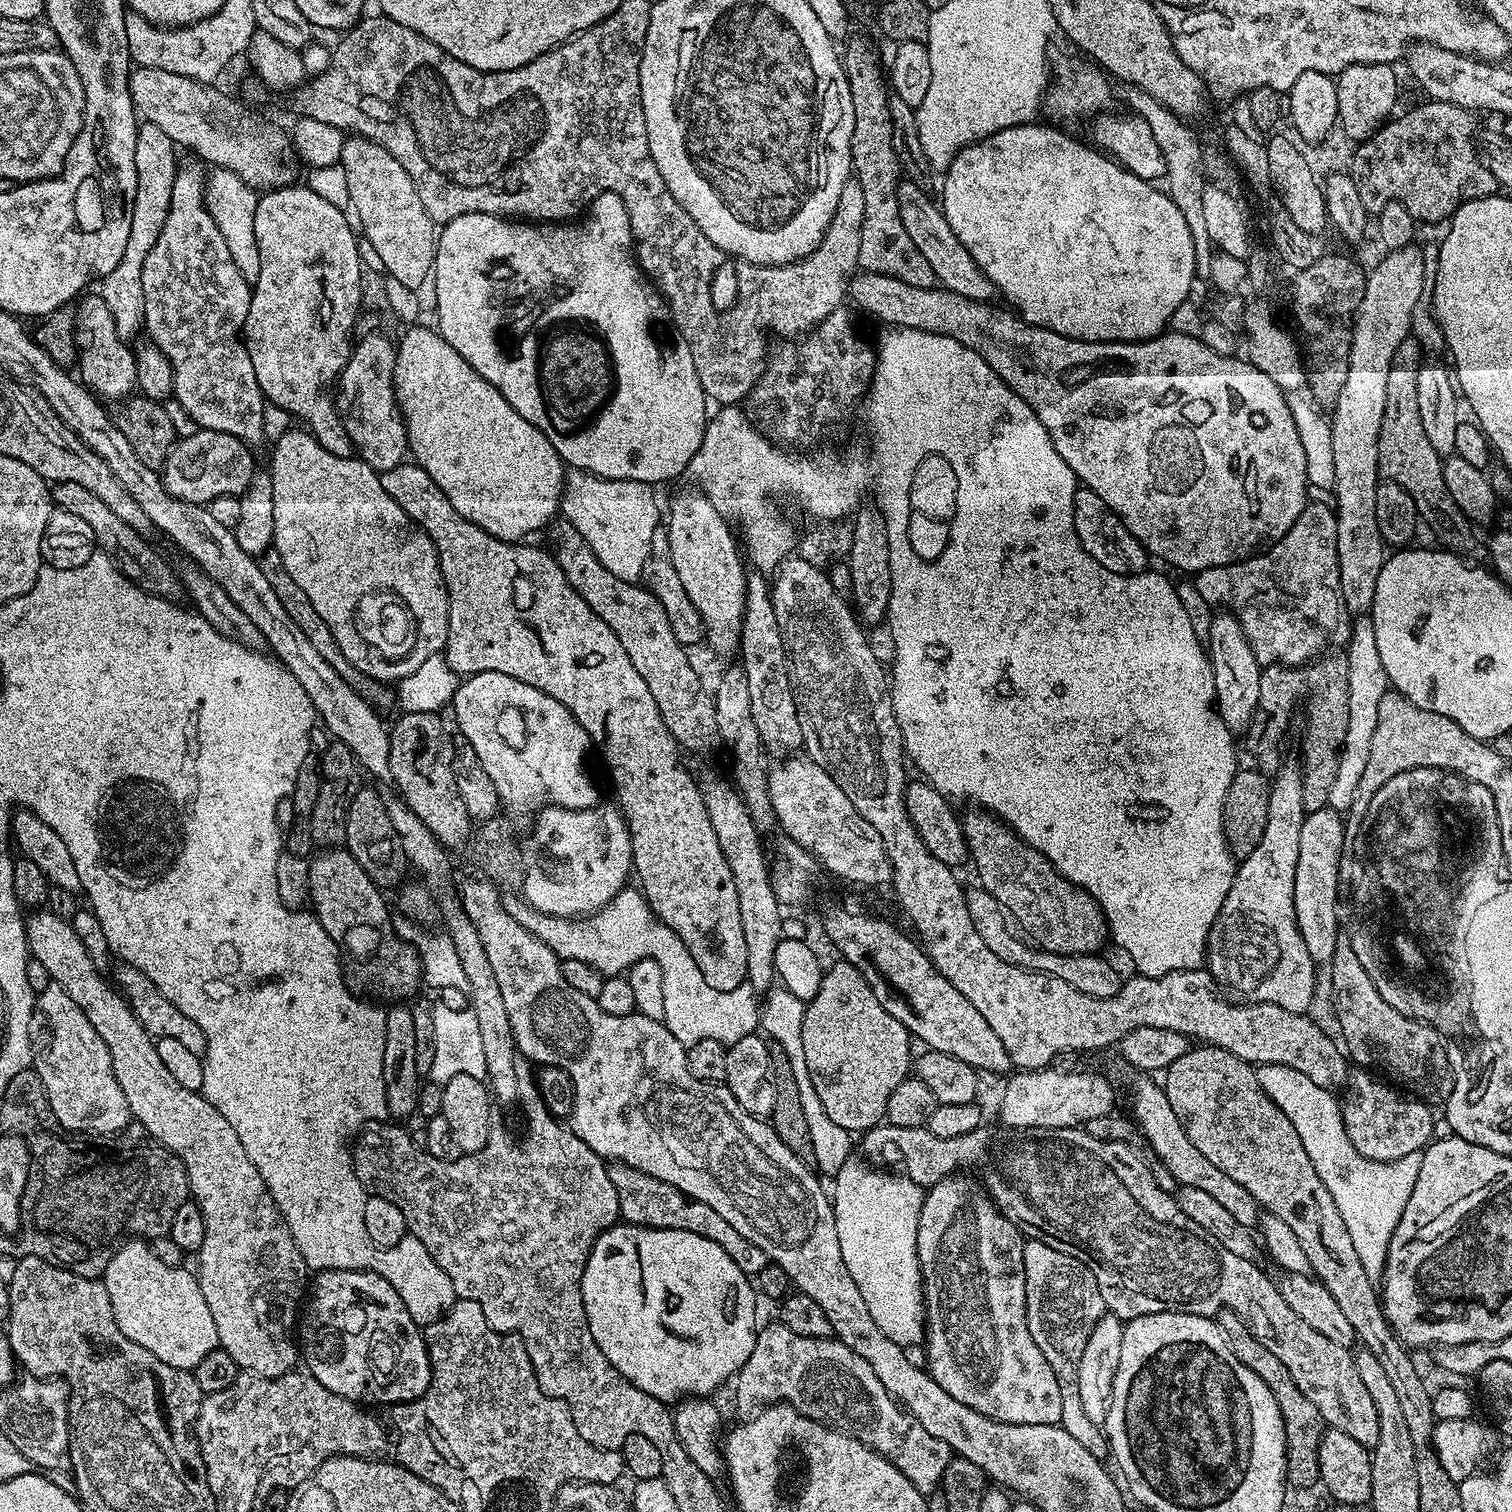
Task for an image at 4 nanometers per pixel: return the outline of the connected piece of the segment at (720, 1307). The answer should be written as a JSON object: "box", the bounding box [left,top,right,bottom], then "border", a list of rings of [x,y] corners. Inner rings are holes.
{"box":[582,1222,758,1402],"border":[[[617,1222],[611,1224],[594,1242],[588,1255],[586,1270],[582,1274],[582,1302],[586,1306],[586,1318],[590,1322],[590,1334],[594,1334],[594,1342],[598,1342],[598,1350],[606,1354],[606,1362],[622,1374],[638,1390],[650,1394],[665,1402],[679,1402],[688,1397],[704,1398],[715,1388],[731,1381],[742,1366],[746,1366],[746,1358],[750,1358],[754,1350],[758,1323],[756,1324],[756,1300],[758,1292],[753,1281],[730,1259],[730,1254],[718,1246],[718,1242],[710,1242],[710,1238],[702,1238],[702,1234],[690,1234],[690,1230],[674,1230],[673,1228],[647,1228],[637,1224]]]}

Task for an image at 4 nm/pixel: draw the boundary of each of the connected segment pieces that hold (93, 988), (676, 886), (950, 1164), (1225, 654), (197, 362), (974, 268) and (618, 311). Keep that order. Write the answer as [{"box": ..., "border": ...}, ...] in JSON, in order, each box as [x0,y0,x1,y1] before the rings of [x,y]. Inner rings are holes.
[{"box":[22,910,310,1378],"border":[[[36,910],[29,916],[32,917],[28,925],[22,928],[27,951],[46,966],[50,980],[62,986],[62,990],[66,990],[66,994],[82,1006],[82,1014],[90,1018],[90,1026],[94,1026],[102,1042],[106,1042],[106,1050],[110,1050],[110,1062],[114,1066],[114,1078],[118,1078],[118,1086],[122,1086],[122,1094],[126,1094],[132,1120],[184,1164],[191,1199],[200,1207],[204,1223],[202,1246],[198,1253],[198,1279],[202,1298],[206,1298],[214,1327],[218,1329],[220,1347],[230,1354],[230,1358],[234,1358],[237,1369],[254,1376],[274,1378],[293,1371],[298,1364],[298,1340],[294,1333],[310,1284],[310,1270],[280,1211],[276,1209],[266,1182],[262,1182],[262,1174],[258,1174],[254,1162],[250,1162],[238,1134],[234,1134],[234,1126],[226,1122],[226,1118],[222,1118],[210,1102],[206,1102],[204,1095],[186,1090],[186,1086],[180,1085],[167,1072],[162,1058],[158,1058],[156,1040],[149,1036],[142,1022],[138,1022],[124,996],[109,981],[108,985],[100,977],[103,976],[101,969],[96,968],[90,954],[86,954],[86,946],[82,946],[71,923],[56,917],[49,910]]]},{"box":[380,462,748,990],"border":[[[405,462],[394,466],[394,470],[386,470],[380,473],[380,481],[386,489],[386,494],[406,510],[406,514],[412,519],[424,533],[434,542],[436,553],[440,559],[440,569],[444,575],[444,585],[448,591],[448,640],[444,644],[444,655],[448,660],[448,665],[458,674],[471,674],[473,672],[493,672],[494,674],[510,674],[510,678],[518,678],[518,682],[526,682],[526,686],[534,686],[534,690],[542,690],[542,694],[550,694],[550,698],[558,698],[570,714],[574,714],[576,721],[586,730],[591,747],[600,751],[600,756],[604,759],[604,764],[608,767],[608,772],[612,775],[612,784],[616,787],[616,800],[621,816],[624,817],[628,824],[628,833],[632,839],[632,866],[634,876],[638,881],[638,887],[642,893],[643,899],[648,901],[649,906],[654,910],[654,914],[678,938],[682,938],[682,946],[690,950],[690,958],[698,965],[698,970],[702,970],[702,978],[706,978],[706,986],[714,986],[714,990],[734,990],[739,984],[745,983],[748,979],[746,970],[746,938],[742,934],[742,914],[738,914],[738,890],[734,886],[734,878],[730,874],[730,866],[720,849],[718,834],[714,834],[714,826],[708,817],[708,811],[704,805],[704,796],[700,792],[699,783],[687,772],[686,769],[680,768],[680,756],[682,749],[676,743],[676,739],[666,730],[662,722],[662,714],[658,714],[658,705],[654,702],[654,697],[650,695],[650,686],[642,682],[642,674],[634,670],[634,662],[630,662],[630,654],[618,642],[618,634],[598,618],[598,614],[592,612],[592,607],[577,594],[566,582],[566,576],[558,566],[555,555],[551,551],[543,552],[540,548],[528,544],[532,542],[513,542],[510,540],[499,540],[490,534],[486,534],[474,522],[462,518],[454,506],[450,506],[450,498],[434,486],[434,478],[426,474],[420,465],[415,462]]]},{"box":[862,1122,1378,1448],"border":[[[884,1122],[863,1133],[862,1140],[873,1161],[881,1160],[876,1162],[892,1170],[902,1169],[903,1175],[925,1190],[957,1170],[976,1168],[979,1183],[1000,1213],[1027,1239],[1046,1242],[1046,1246],[1054,1246],[1054,1250],[1062,1250],[1083,1262],[1098,1282],[1105,1309],[1122,1321],[1159,1312],[1185,1312],[1209,1318],[1224,1309],[1238,1314],[1254,1338],[1290,1370],[1290,1378],[1294,1378],[1298,1390],[1318,1406],[1320,1419],[1328,1428],[1342,1430],[1342,1434],[1349,1434],[1367,1448],[1377,1444],[1378,1412],[1359,1377],[1353,1353],[1338,1346],[1338,1342],[1330,1342],[1330,1338],[1318,1334],[1318,1330],[1310,1330],[1310,1326],[1286,1306],[1277,1281],[1264,1276],[1259,1263],[1230,1254],[1230,1250],[1202,1230],[1198,1222],[1190,1222],[1177,1206],[1175,1195],[1162,1188],[1153,1169],[1148,1169],[1139,1154],[1132,1152],[1136,1150],[1118,1142],[1102,1142],[1083,1127],[1019,1130],[995,1127],[981,1126],[970,1130],[970,1134],[962,1134],[962,1138],[940,1140],[938,1134],[930,1134],[927,1126],[899,1128]]]},{"box":[1206,610,1262,734],"border":[[[1228,610],[1219,614],[1213,615],[1210,638],[1206,642],[1206,651],[1208,659],[1212,661],[1214,674],[1216,709],[1220,711],[1222,722],[1226,722],[1233,734],[1244,734],[1247,733],[1254,718],[1254,710],[1258,706],[1258,693],[1262,687],[1262,666],[1256,661],[1254,650],[1244,637],[1242,626],[1236,621],[1235,615]]]},{"box":[142,167,266,446],"border":[[[181,167],[173,182],[169,213],[166,214],[158,240],[146,254],[142,266],[142,291],[145,295],[144,325],[151,343],[162,350],[172,367],[172,396],[184,407],[197,429],[209,428],[229,432],[234,438],[249,446],[264,436],[264,408],[266,401],[254,378],[254,366],[250,366],[250,354],[244,349],[243,334],[246,314],[250,306],[252,290],[249,280],[238,270],[222,238],[222,230],[204,206],[206,180],[192,168]]]},{"box":[896,182,997,301],"border":[[[902,182],[896,191],[898,214],[902,218],[902,226],[906,226],[906,234],[910,234],[910,242],[914,242],[914,246],[918,246],[918,254],[930,262],[930,270],[934,270],[939,287],[962,298],[991,301],[997,295],[995,286],[982,272],[978,262],[970,258],[970,250],[958,242],[954,230],[950,230],[950,222],[946,222],[943,207],[939,203],[931,204],[922,189],[919,183]]]},{"box":[434,192,710,486],"border":[[[613,192],[598,194],[598,198],[594,198],[592,203],[588,205],[582,218],[577,219],[575,222],[517,222],[512,218],[491,216],[481,212],[462,214],[439,229],[436,238],[434,284],[435,280],[436,321],[434,321],[434,324],[440,336],[446,338],[446,342],[450,342],[450,346],[454,346],[454,350],[458,350],[458,354],[462,354],[462,358],[466,358],[466,362],[470,362],[470,366],[474,366],[474,370],[478,370],[478,374],[482,374],[482,378],[486,378],[486,382],[490,382],[490,386],[494,386],[494,390],[498,390],[498,394],[502,394],[502,398],[506,398],[506,402],[510,402],[510,406],[514,406],[514,410],[518,410],[518,414],[522,414],[522,418],[526,418],[526,422],[530,422],[538,430],[542,430],[542,434],[546,434],[546,438],[550,438],[554,450],[558,450],[560,459],[564,461],[569,469],[580,468],[583,472],[589,472],[607,480],[633,480],[634,482],[642,482],[653,486],[659,486],[663,480],[672,480],[675,476],[681,475],[683,477],[687,473],[688,463],[694,458],[694,454],[698,454],[698,450],[702,446],[704,426],[710,416],[710,411],[708,412],[710,404],[702,390],[702,382],[698,382],[698,370],[694,370],[694,358],[690,354],[690,346],[686,346],[686,342],[680,339],[673,325],[672,313],[665,297],[646,279],[634,255],[632,231],[630,230],[630,214],[626,214],[626,202],[622,202],[622,198],[618,194]]]}]

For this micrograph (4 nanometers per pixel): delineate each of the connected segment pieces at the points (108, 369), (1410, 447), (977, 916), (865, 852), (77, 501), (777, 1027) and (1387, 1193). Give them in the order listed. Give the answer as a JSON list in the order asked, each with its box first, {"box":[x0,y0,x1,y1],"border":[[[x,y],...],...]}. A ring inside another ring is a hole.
[{"box":[74,294,137,402],"border":[[[100,294],[85,295],[79,301],[80,309],[74,312],[74,331],[76,333],[76,354],[80,372],[78,379],[89,392],[101,401],[123,402],[137,391],[136,354],[119,336],[115,320]]]},{"box":[1378,342,1488,562],"border":[[[1406,342],[1396,351],[1396,358],[1386,382],[1386,406],[1382,418],[1382,430],[1378,438],[1378,466],[1384,480],[1394,482],[1414,498],[1414,506],[1421,517],[1436,524],[1445,545],[1454,546],[1459,555],[1472,562],[1488,560],[1488,550],[1483,543],[1471,544],[1473,525],[1458,510],[1458,502],[1450,498],[1446,490],[1446,478],[1442,478],[1444,461],[1430,446],[1426,430],[1422,430],[1422,418],[1418,414],[1418,374],[1416,369],[1421,359],[1420,348],[1413,342]]]},{"box":[966,886,1122,998],"border":[[[979,886],[967,889],[966,910],[970,910],[970,922],[974,922],[974,930],[978,930],[978,938],[982,938],[982,942],[986,942],[986,946],[990,946],[990,950],[994,950],[994,954],[998,954],[1002,962],[1017,964],[1019,968],[1028,968],[1031,972],[1045,972],[1054,978],[1062,978],[1062,982],[1070,982],[1074,990],[1082,990],[1082,994],[1090,994],[1094,998],[1110,998],[1118,994],[1122,975],[1120,976],[1119,970],[1110,961],[1103,960],[1103,955],[1087,952],[1067,957],[1066,962],[1054,962],[1052,953],[1037,950],[1013,931],[1003,906],[986,889]]]},{"box":[768,754,892,885],"border":[[[792,754],[773,763],[768,770],[769,798],[775,823],[784,827],[783,835],[798,842],[832,874],[854,884],[887,885],[892,864],[878,838],[878,830],[854,810],[850,798],[842,794],[838,782],[806,754]]]},{"box":[51,482,185,602],"border":[[[78,482],[52,484],[51,490],[53,505],[75,514],[78,518],[83,518],[90,525],[90,530],[94,530],[97,549],[105,552],[116,563],[127,580],[131,580],[151,596],[160,596],[164,600],[176,602],[181,599],[179,596],[185,595],[184,585],[180,583],[177,569],[171,568],[167,558],[159,556],[144,541],[147,539],[141,533],[134,531],[126,522],[122,522],[122,518],[118,518],[118,514],[114,514],[114,510],[110,510],[110,506],[102,502],[102,498],[98,498],[98,494],[90,494],[90,490],[86,490],[86,486],[78,486]]]},{"box":[760,986,854,1178],"border":[[[773,986],[768,989],[762,1000],[760,1028],[763,1035],[771,1043],[782,1046],[782,1050],[786,1050],[786,1058],[790,1058],[790,1070],[794,1070],[794,1082],[798,1082],[798,1095],[810,1130],[810,1146],[814,1146],[815,1171],[821,1177],[834,1178],[838,1170],[842,1170],[842,1166],[853,1155],[854,1136],[842,1126],[838,1126],[838,1122],[830,1122],[830,1114],[826,1114],[826,1109],[818,1098],[818,1090],[814,1090],[814,1082],[810,1082],[810,1069],[806,1067],[806,1054],[802,1050],[804,1006],[805,1001],[794,998],[790,990],[786,990],[783,986]]]},{"box":[1255,1064,1421,1282],"border":[[[1257,1064],[1255,1065],[1255,1070],[1258,1086],[1274,1101],[1278,1106],[1278,1110],[1282,1110],[1282,1114],[1286,1114],[1286,1118],[1290,1118],[1290,1122],[1294,1122],[1294,1130],[1298,1130],[1298,1138],[1302,1138],[1302,1146],[1306,1146],[1306,1155],[1310,1157],[1310,1162],[1314,1162],[1314,1170],[1318,1170],[1318,1178],[1322,1178],[1322,1182],[1326,1182],[1326,1190],[1330,1190],[1330,1198],[1334,1198],[1334,1206],[1338,1206],[1338,1214],[1342,1214],[1342,1222],[1346,1222],[1346,1231],[1350,1233],[1350,1242],[1354,1242],[1354,1250],[1357,1252],[1359,1260],[1362,1261],[1363,1269],[1366,1270],[1366,1274],[1373,1282],[1379,1281],[1384,1265],[1388,1263],[1388,1243],[1398,1226],[1398,1218],[1402,1218],[1402,1210],[1406,1210],[1406,1202],[1410,1202],[1410,1194],[1414,1190],[1414,1182],[1418,1178],[1421,1153],[1406,1154],[1406,1158],[1398,1158],[1397,1160],[1371,1160],[1366,1158],[1362,1154],[1358,1154],[1358,1150],[1354,1150],[1354,1146],[1346,1134],[1341,1101],[1339,1099],[1335,1100],[1332,1097],[1335,1095],[1329,1089],[1322,1086],[1314,1086],[1314,1082],[1310,1082],[1310,1078],[1306,1078],[1306,1074],[1301,1074],[1299,1070],[1290,1070],[1290,1066]]]}]

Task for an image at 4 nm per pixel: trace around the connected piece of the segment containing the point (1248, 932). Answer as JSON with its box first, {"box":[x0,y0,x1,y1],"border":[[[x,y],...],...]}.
{"box":[1206,761,1318,1013],"border":[[[1285,761],[1268,790],[1266,830],[1262,830],[1262,838],[1258,846],[1254,846],[1254,854],[1239,861],[1230,894],[1226,894],[1226,902],[1222,902],[1222,910],[1210,930],[1206,945],[1206,970],[1217,985],[1225,989],[1233,988],[1240,995],[1237,997],[1249,1004],[1273,1004],[1282,1006],[1282,1010],[1302,1013],[1307,1013],[1314,998],[1318,975],[1318,965],[1310,958],[1306,942],[1302,942],[1294,914],[1294,874],[1298,870],[1298,845],[1302,843],[1302,822],[1305,815],[1301,767],[1297,761]]]}

